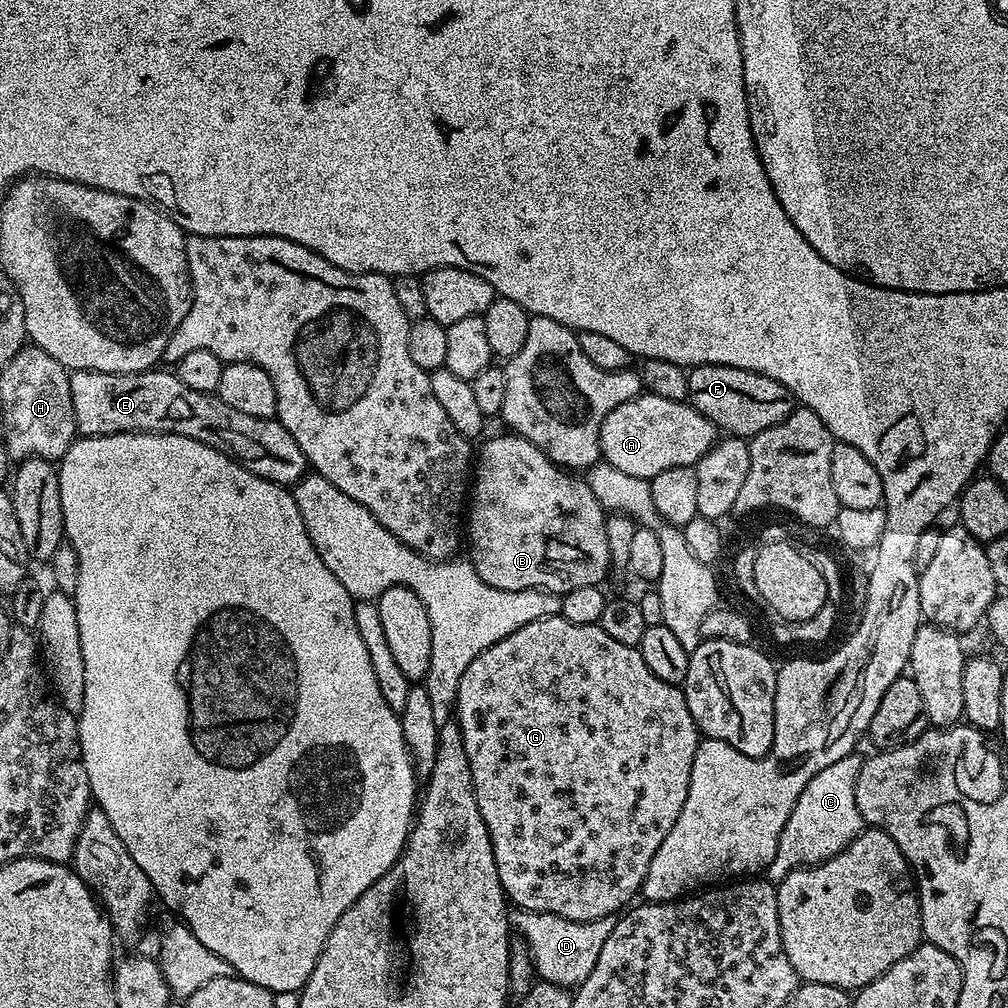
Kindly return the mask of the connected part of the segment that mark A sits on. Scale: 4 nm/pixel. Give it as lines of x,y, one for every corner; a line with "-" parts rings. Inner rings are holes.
641,394
630,402
622,402
622,406
614,406
614,410
606,414
600,431
600,455
603,463
622,470
622,474
634,474
634,478
651,482
658,474
662,474
662,470
670,470
674,466
693,467
716,445
717,439
716,425
710,423
691,404
682,400

